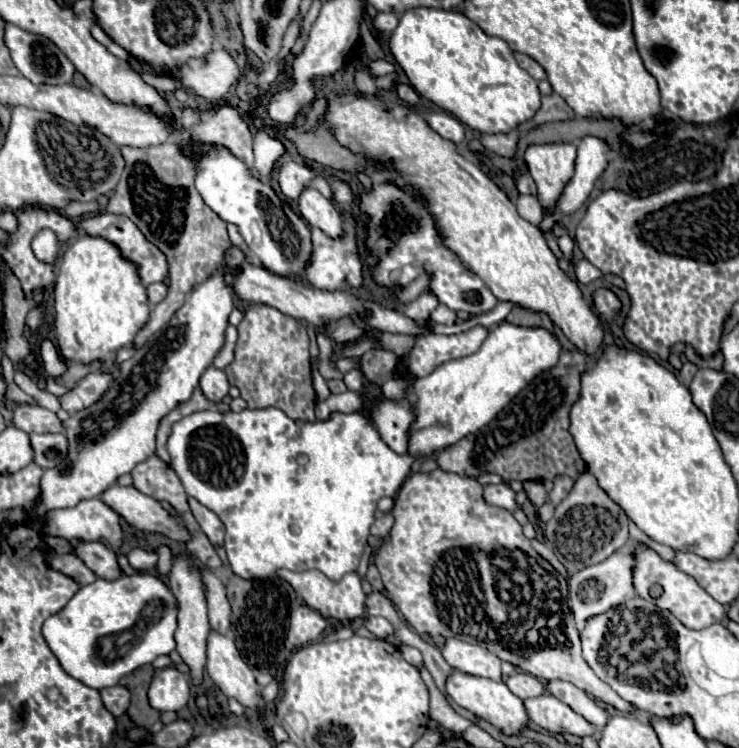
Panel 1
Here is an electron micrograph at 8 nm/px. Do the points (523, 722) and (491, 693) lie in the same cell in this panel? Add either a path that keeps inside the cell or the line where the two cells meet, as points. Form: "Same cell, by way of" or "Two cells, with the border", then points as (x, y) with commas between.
Same cell, by way of (501, 716)

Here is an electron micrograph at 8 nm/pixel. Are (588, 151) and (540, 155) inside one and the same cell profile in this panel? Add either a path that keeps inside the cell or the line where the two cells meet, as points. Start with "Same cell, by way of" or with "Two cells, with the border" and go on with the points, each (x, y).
Two cells, with the border (562, 193), (562, 189), (565, 189), (566, 183), (570, 181), (570, 177), (574, 176), (574, 165), (576, 160), (577, 145)

